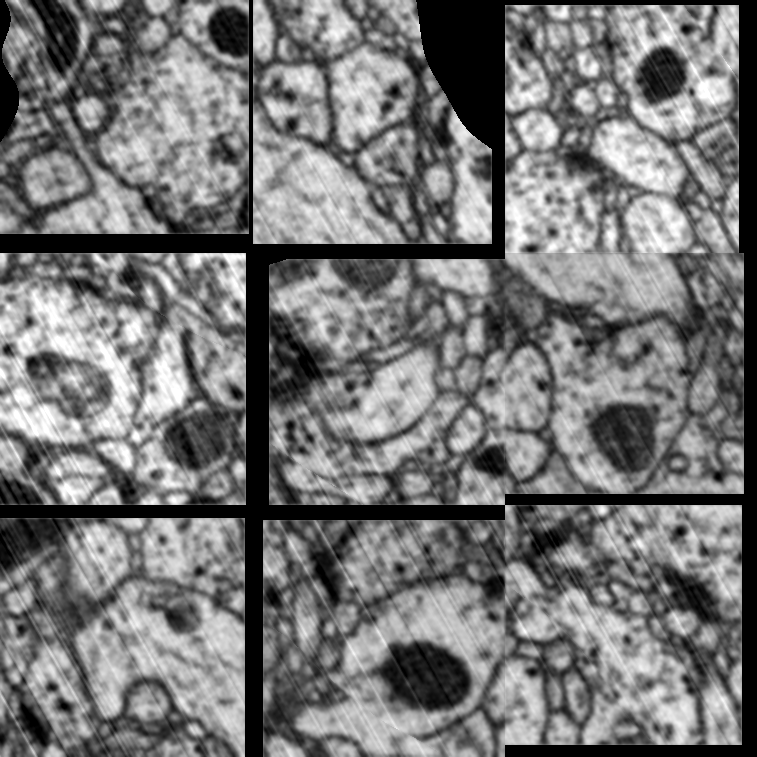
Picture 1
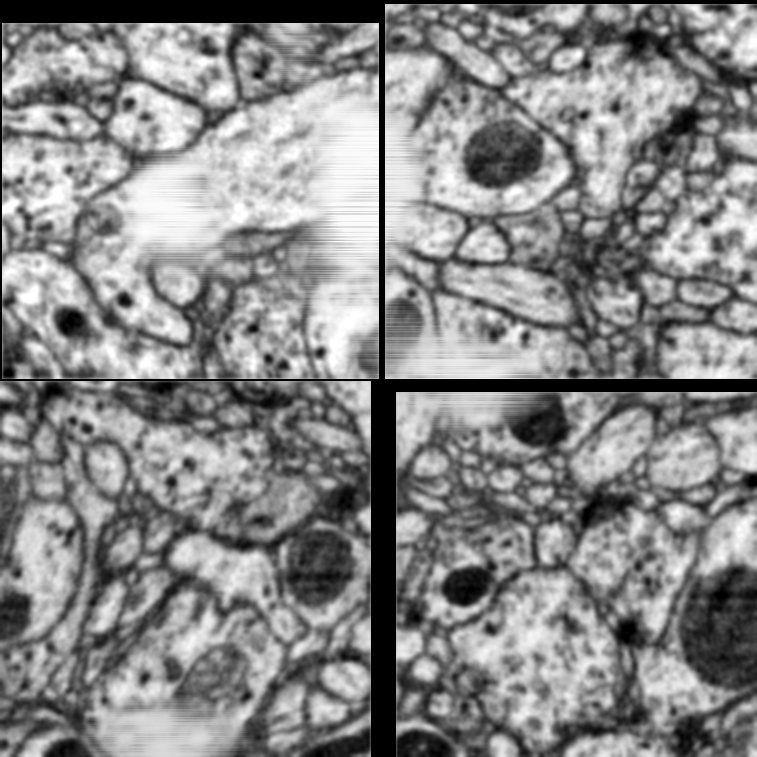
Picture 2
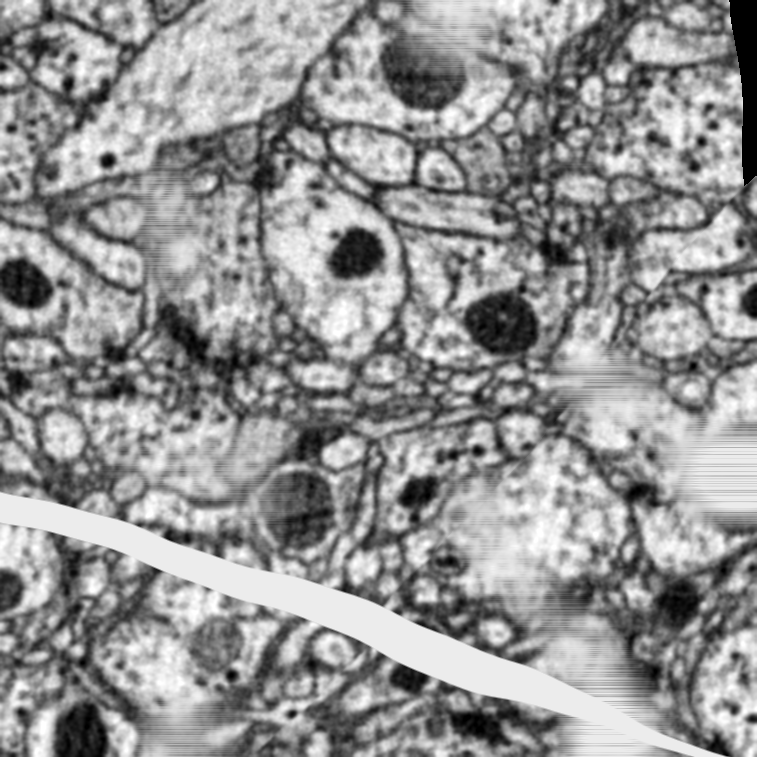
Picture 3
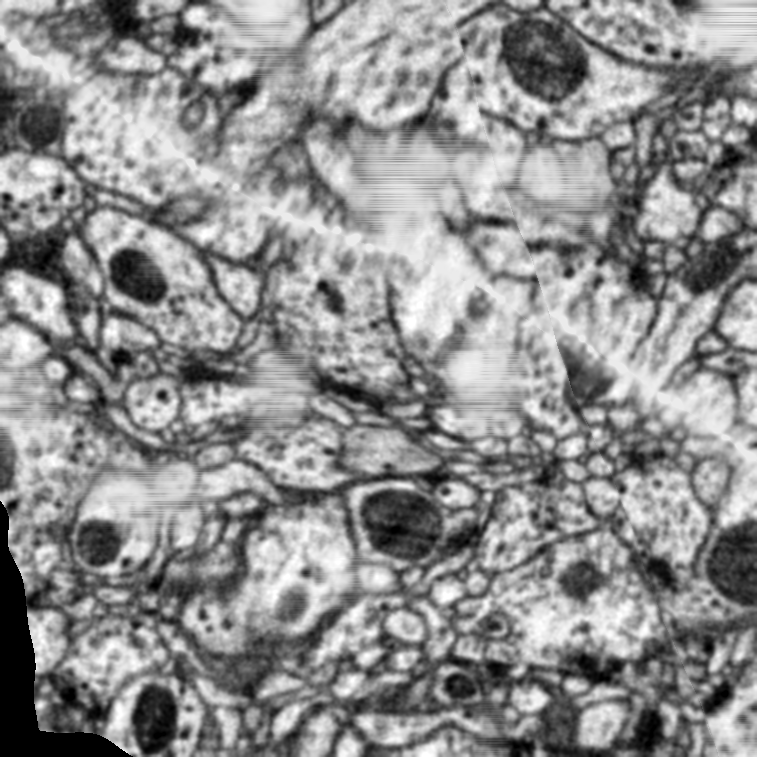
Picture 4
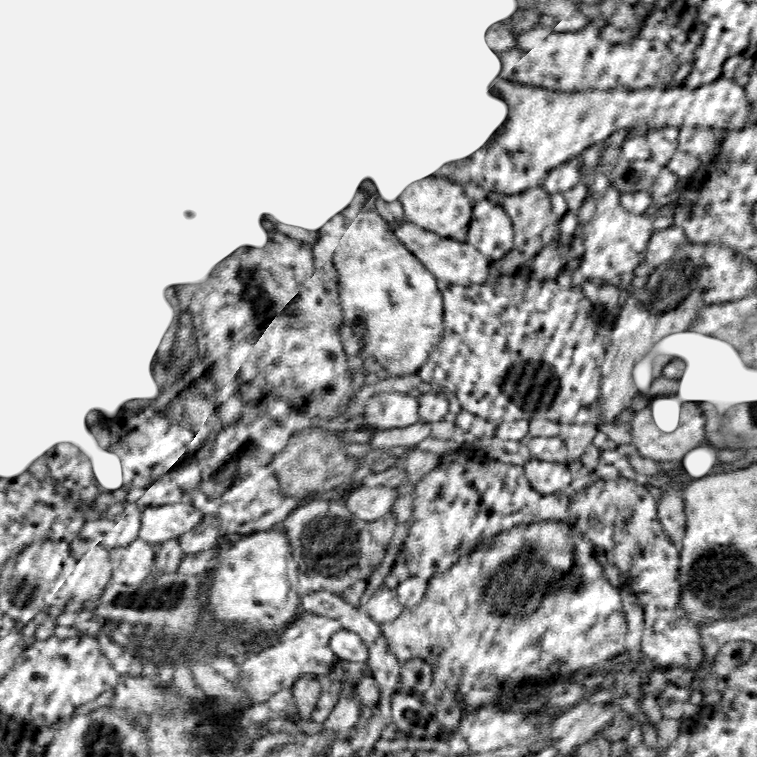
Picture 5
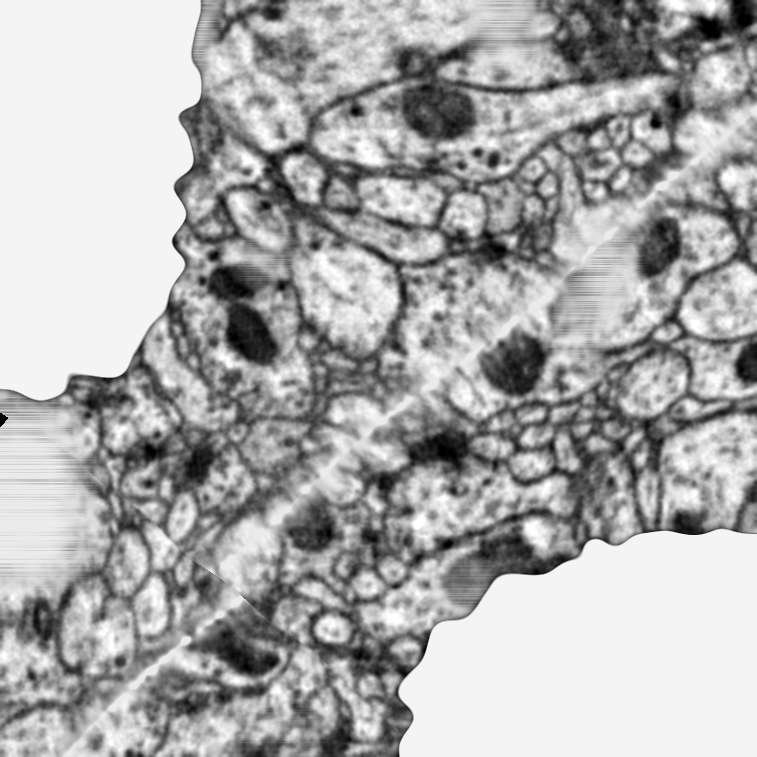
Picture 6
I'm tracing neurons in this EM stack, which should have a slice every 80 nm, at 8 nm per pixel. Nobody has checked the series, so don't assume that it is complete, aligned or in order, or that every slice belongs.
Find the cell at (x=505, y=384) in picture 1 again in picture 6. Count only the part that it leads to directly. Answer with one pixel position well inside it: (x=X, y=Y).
(x=411, y=201)

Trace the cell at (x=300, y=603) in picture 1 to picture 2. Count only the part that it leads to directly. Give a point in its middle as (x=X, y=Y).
(x=325, y=433)

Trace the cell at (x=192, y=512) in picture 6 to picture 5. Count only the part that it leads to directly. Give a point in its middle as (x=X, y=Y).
(x=197, y=541)

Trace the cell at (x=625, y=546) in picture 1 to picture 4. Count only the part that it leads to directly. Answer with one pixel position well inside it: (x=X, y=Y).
(x=652, y=32)

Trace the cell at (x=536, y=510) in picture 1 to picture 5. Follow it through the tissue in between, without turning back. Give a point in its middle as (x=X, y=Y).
(x=533, y=222)

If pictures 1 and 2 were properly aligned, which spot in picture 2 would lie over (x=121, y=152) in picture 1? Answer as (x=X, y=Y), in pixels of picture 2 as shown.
(x=546, y=738)

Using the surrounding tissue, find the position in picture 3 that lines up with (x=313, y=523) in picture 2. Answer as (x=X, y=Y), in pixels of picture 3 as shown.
(x=285, y=475)

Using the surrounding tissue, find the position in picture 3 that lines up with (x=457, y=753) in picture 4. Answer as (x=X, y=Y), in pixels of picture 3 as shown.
(x=421, y=735)

